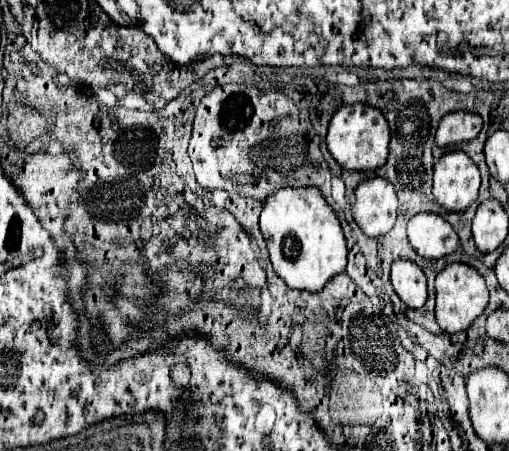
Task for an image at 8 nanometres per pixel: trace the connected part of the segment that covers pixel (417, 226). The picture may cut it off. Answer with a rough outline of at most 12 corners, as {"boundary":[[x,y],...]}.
{"boundary":[[418,213],[408,239],[428,261],[460,247],[454,229],[436,213]]}

